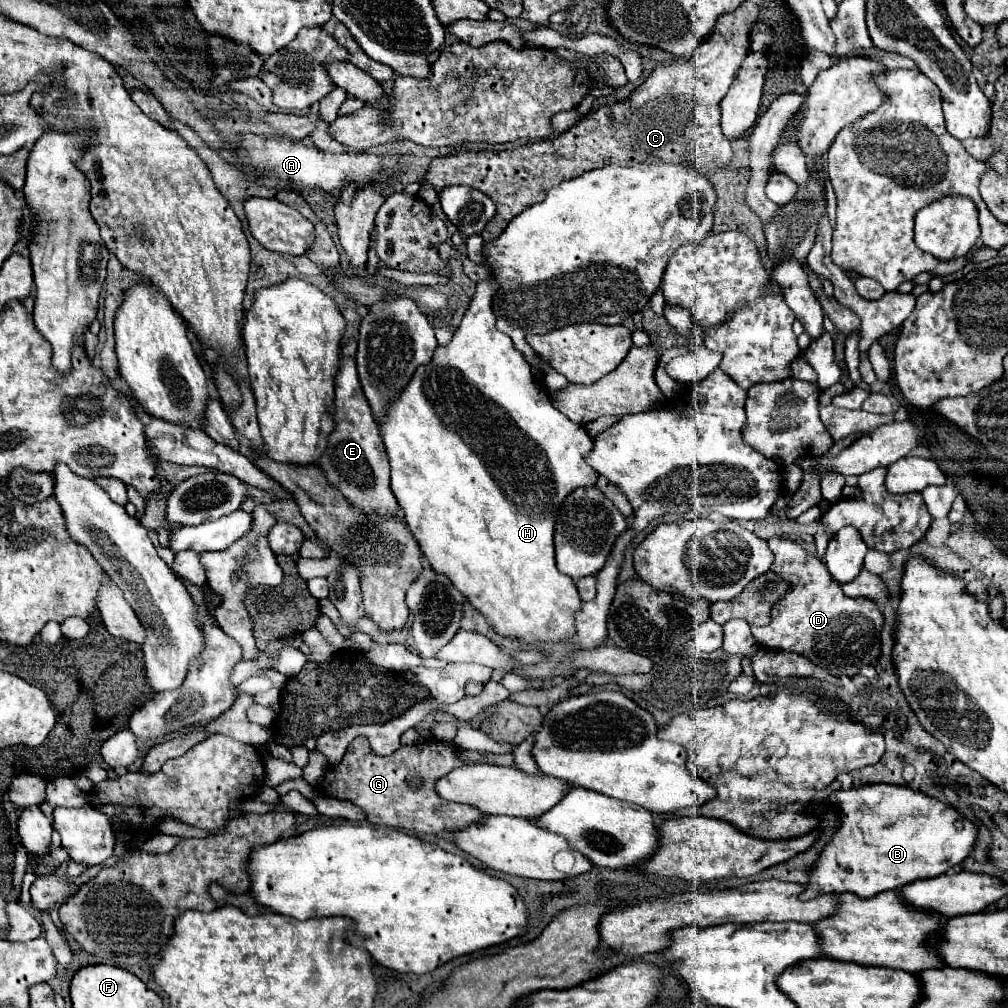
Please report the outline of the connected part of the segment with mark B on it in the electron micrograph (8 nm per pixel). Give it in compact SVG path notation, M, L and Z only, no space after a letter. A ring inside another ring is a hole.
M867 783L863 787L851 787L831 793L827 799L841 813L843 825L831 837L829 845L817 859L815 871L811 873L809 889L815 893L855 893L859 897L873 897L883 891L891 891L913 883L917 879L935 877L947 873L951 867L961 865L977 843L979 829L957 809L929 797L923 791L915 791L907 785L889 783Z

